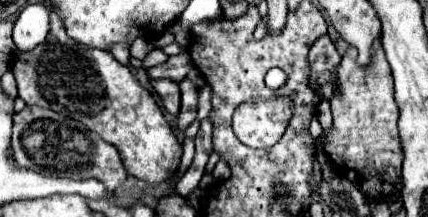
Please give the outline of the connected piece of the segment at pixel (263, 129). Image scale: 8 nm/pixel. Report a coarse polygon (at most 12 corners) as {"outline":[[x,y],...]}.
{"outline":[[285,98],[245,102],[233,132],[269,148],[291,118]]}

